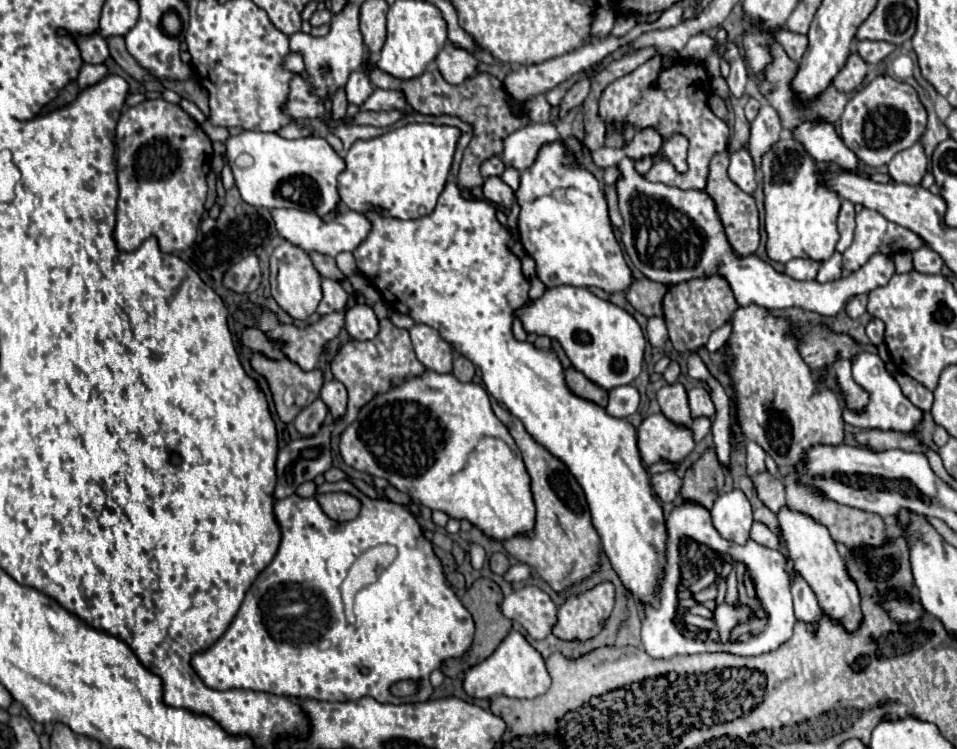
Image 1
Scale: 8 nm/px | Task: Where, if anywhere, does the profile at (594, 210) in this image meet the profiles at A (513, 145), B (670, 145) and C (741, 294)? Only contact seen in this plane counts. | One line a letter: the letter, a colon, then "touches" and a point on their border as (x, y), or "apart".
A: touches (537, 153)
B: apart
C: touches (624, 252)

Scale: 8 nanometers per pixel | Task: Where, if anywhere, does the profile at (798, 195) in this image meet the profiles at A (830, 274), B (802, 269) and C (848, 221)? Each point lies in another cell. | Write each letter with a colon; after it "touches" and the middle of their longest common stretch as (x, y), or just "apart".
A: touches (828, 258)
B: touches (803, 257)
C: touches (837, 226)

